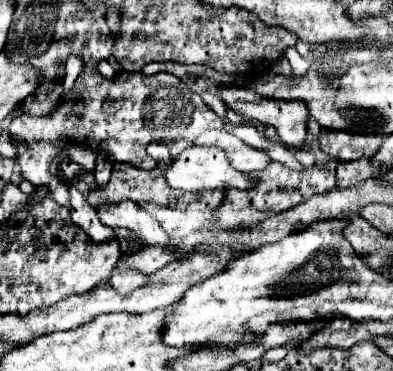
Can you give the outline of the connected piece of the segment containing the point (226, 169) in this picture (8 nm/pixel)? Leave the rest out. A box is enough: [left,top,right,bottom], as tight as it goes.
[163,146,257,190]

